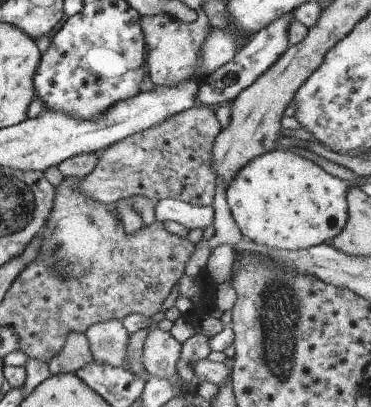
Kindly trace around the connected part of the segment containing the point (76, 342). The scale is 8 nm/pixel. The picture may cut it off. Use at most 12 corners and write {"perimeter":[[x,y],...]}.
{"perimeter":[[71,332],[47,361],[52,376],[79,371],[93,361],[89,340]]}

